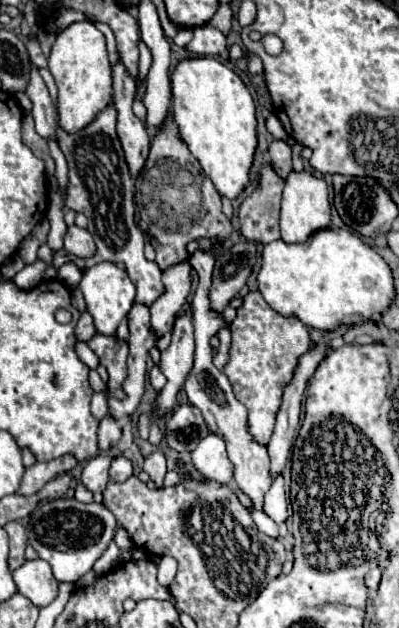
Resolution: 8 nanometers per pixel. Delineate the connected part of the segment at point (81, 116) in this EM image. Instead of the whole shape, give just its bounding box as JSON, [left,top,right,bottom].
[49,21,111,133]

